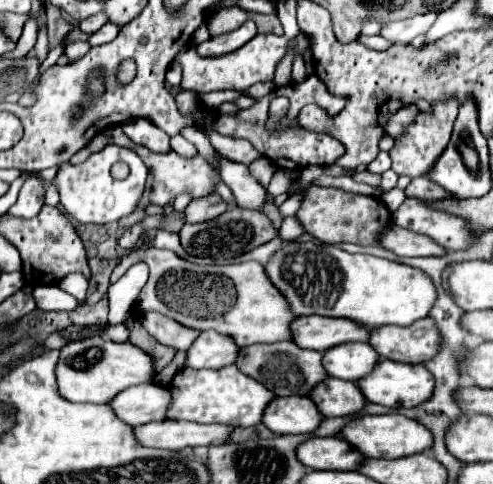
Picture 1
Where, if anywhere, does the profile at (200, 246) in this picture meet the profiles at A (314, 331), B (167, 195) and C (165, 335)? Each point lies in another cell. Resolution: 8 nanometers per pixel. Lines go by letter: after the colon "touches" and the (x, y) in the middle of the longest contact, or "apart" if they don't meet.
A: apart
B: apart
C: apart

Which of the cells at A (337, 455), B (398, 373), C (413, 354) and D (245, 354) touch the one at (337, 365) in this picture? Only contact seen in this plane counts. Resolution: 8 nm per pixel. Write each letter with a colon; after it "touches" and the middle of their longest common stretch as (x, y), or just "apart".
A: apart
B: touches (368, 372)
C: touches (374, 350)
D: touches (323, 365)

